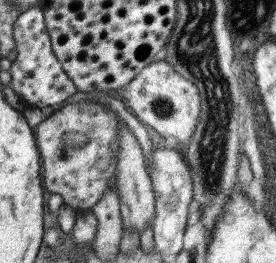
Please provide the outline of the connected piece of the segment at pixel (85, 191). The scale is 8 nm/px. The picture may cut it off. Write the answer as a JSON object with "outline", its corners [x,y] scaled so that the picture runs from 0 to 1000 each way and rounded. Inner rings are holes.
{"outline":[[[279,369],[279,384],[272,376],[243,384],[221,414],[185,430],[116,490],[149,612],[159,711],[181,734],[210,734],[225,749],[228,776],[257,787],[254,795],[330,791],[391,715],[417,719],[424,707],[417,703],[424,684],[417,681],[417,586],[428,582],[428,532],[417,506],[431,460],[413,430],[384,422],[370,395],[301,388]]]}

